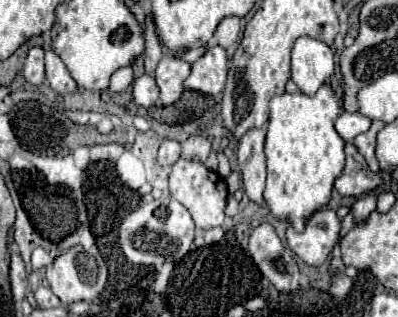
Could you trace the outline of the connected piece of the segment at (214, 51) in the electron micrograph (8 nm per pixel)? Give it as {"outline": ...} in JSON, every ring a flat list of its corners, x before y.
{"outline":[[219,45,207,47,205,55,191,65,191,75,185,79,185,89,217,95,225,87,227,77,227,55]]}

